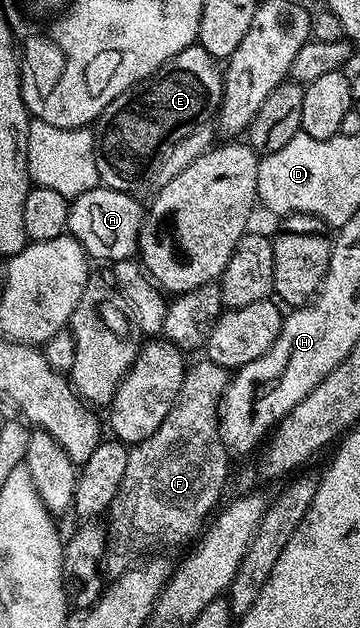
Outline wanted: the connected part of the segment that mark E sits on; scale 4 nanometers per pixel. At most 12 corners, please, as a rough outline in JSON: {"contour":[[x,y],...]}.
{"contour":[[197,43],[94,122],[99,180],[122,193],[219,112]]}

